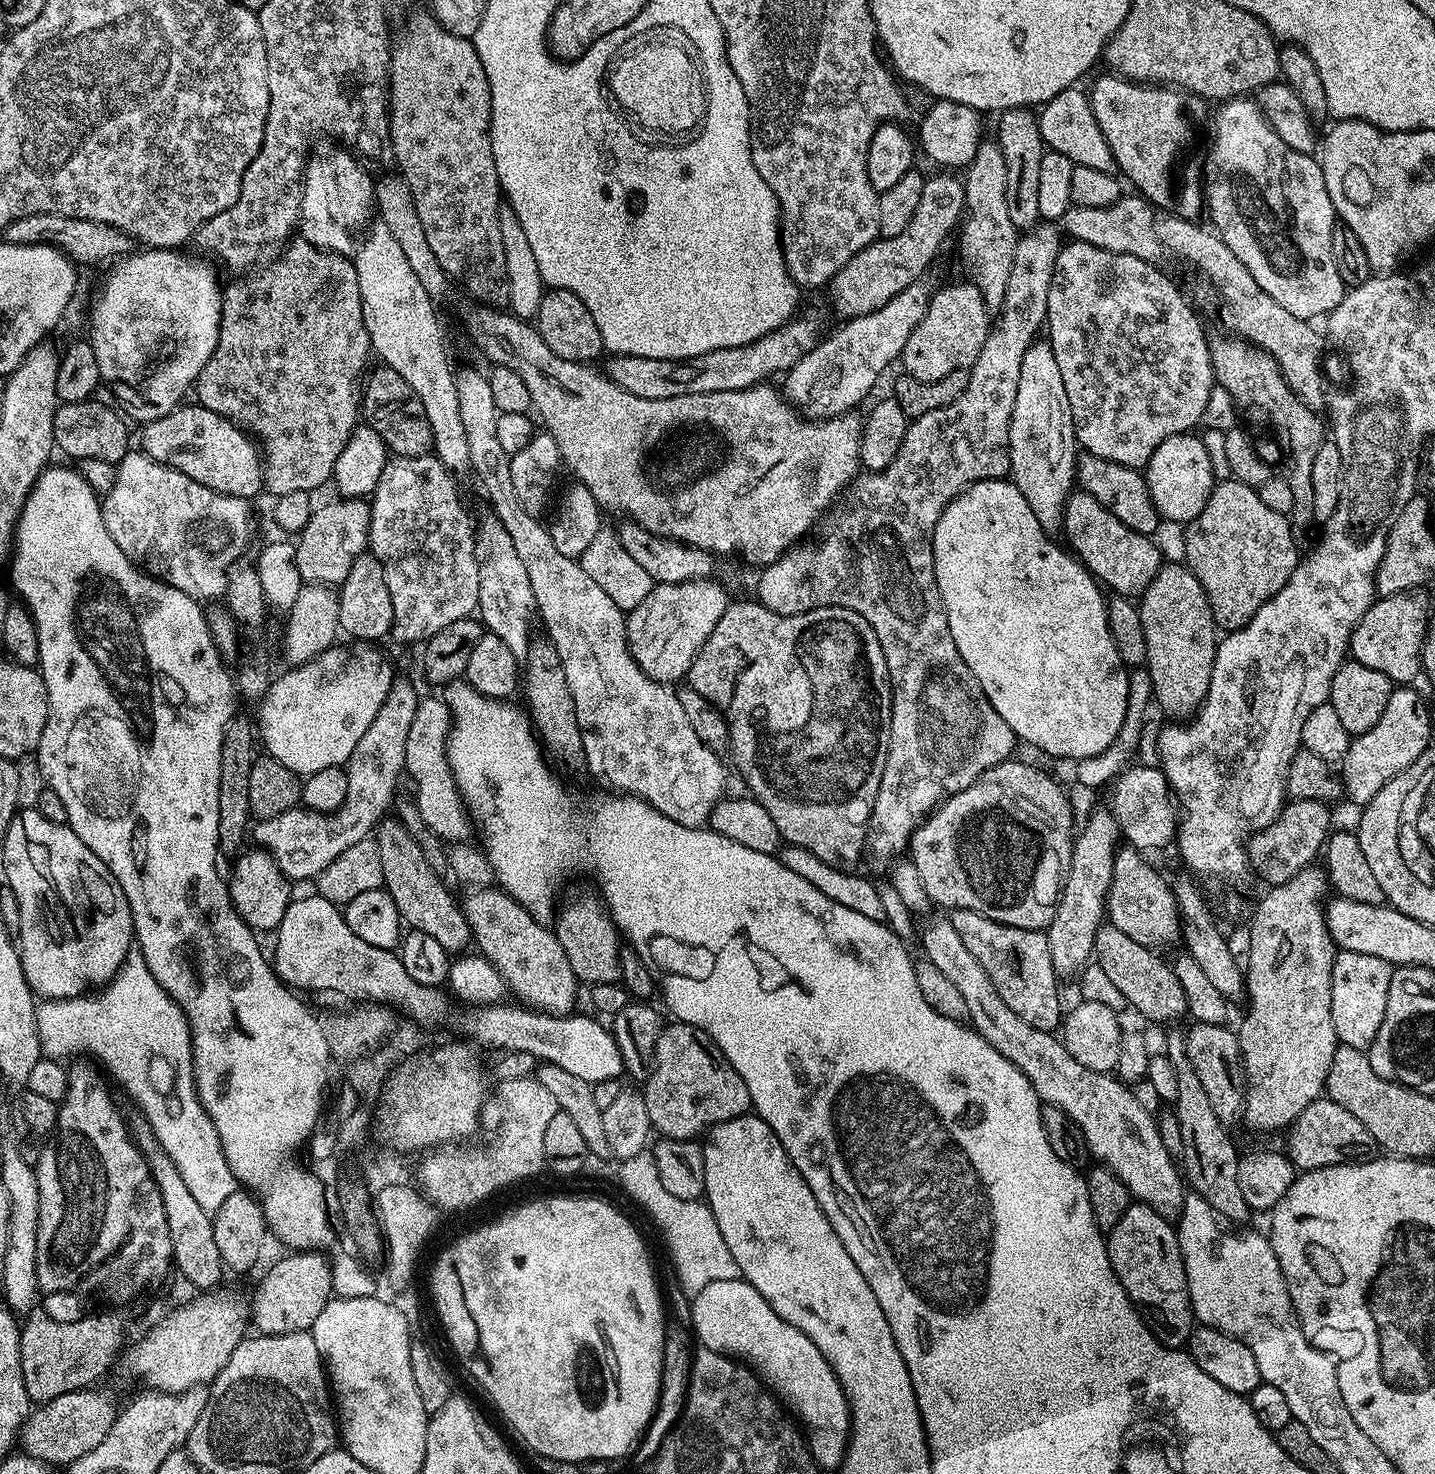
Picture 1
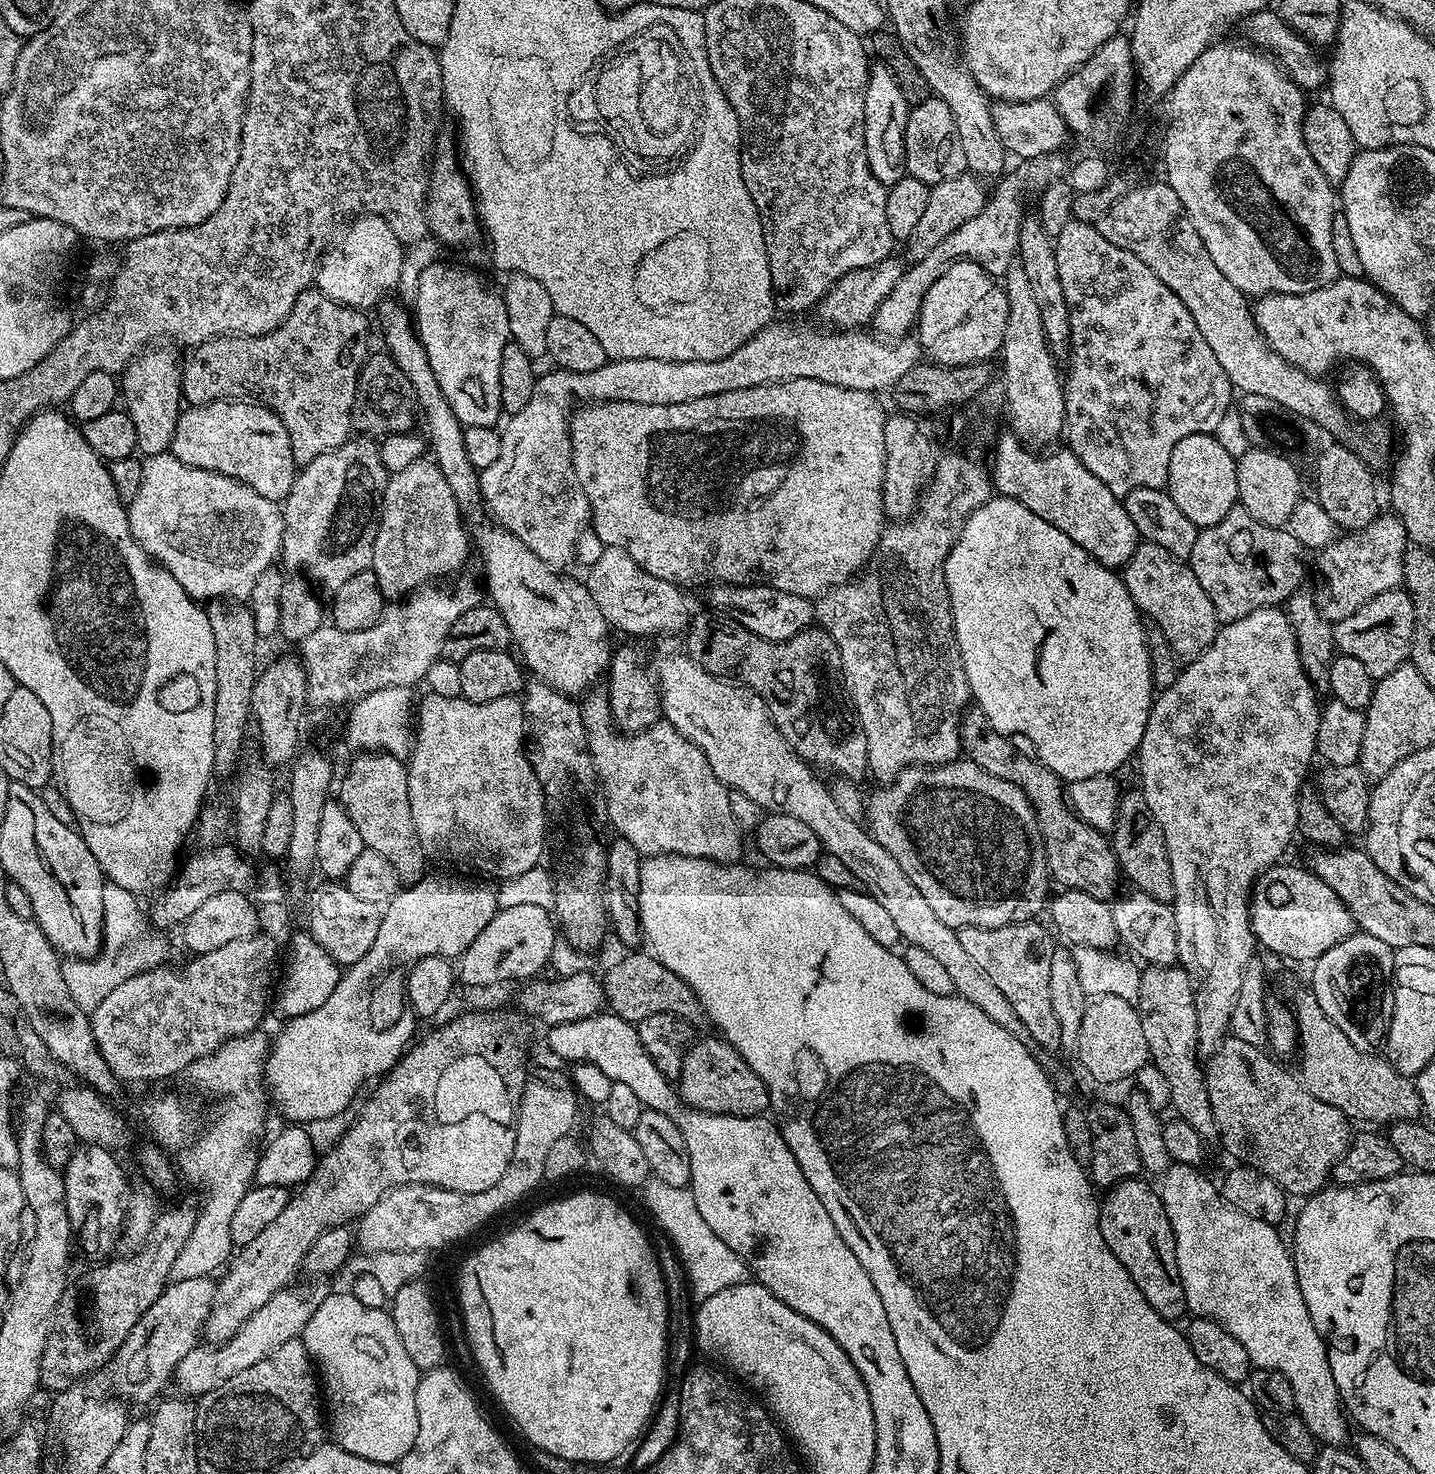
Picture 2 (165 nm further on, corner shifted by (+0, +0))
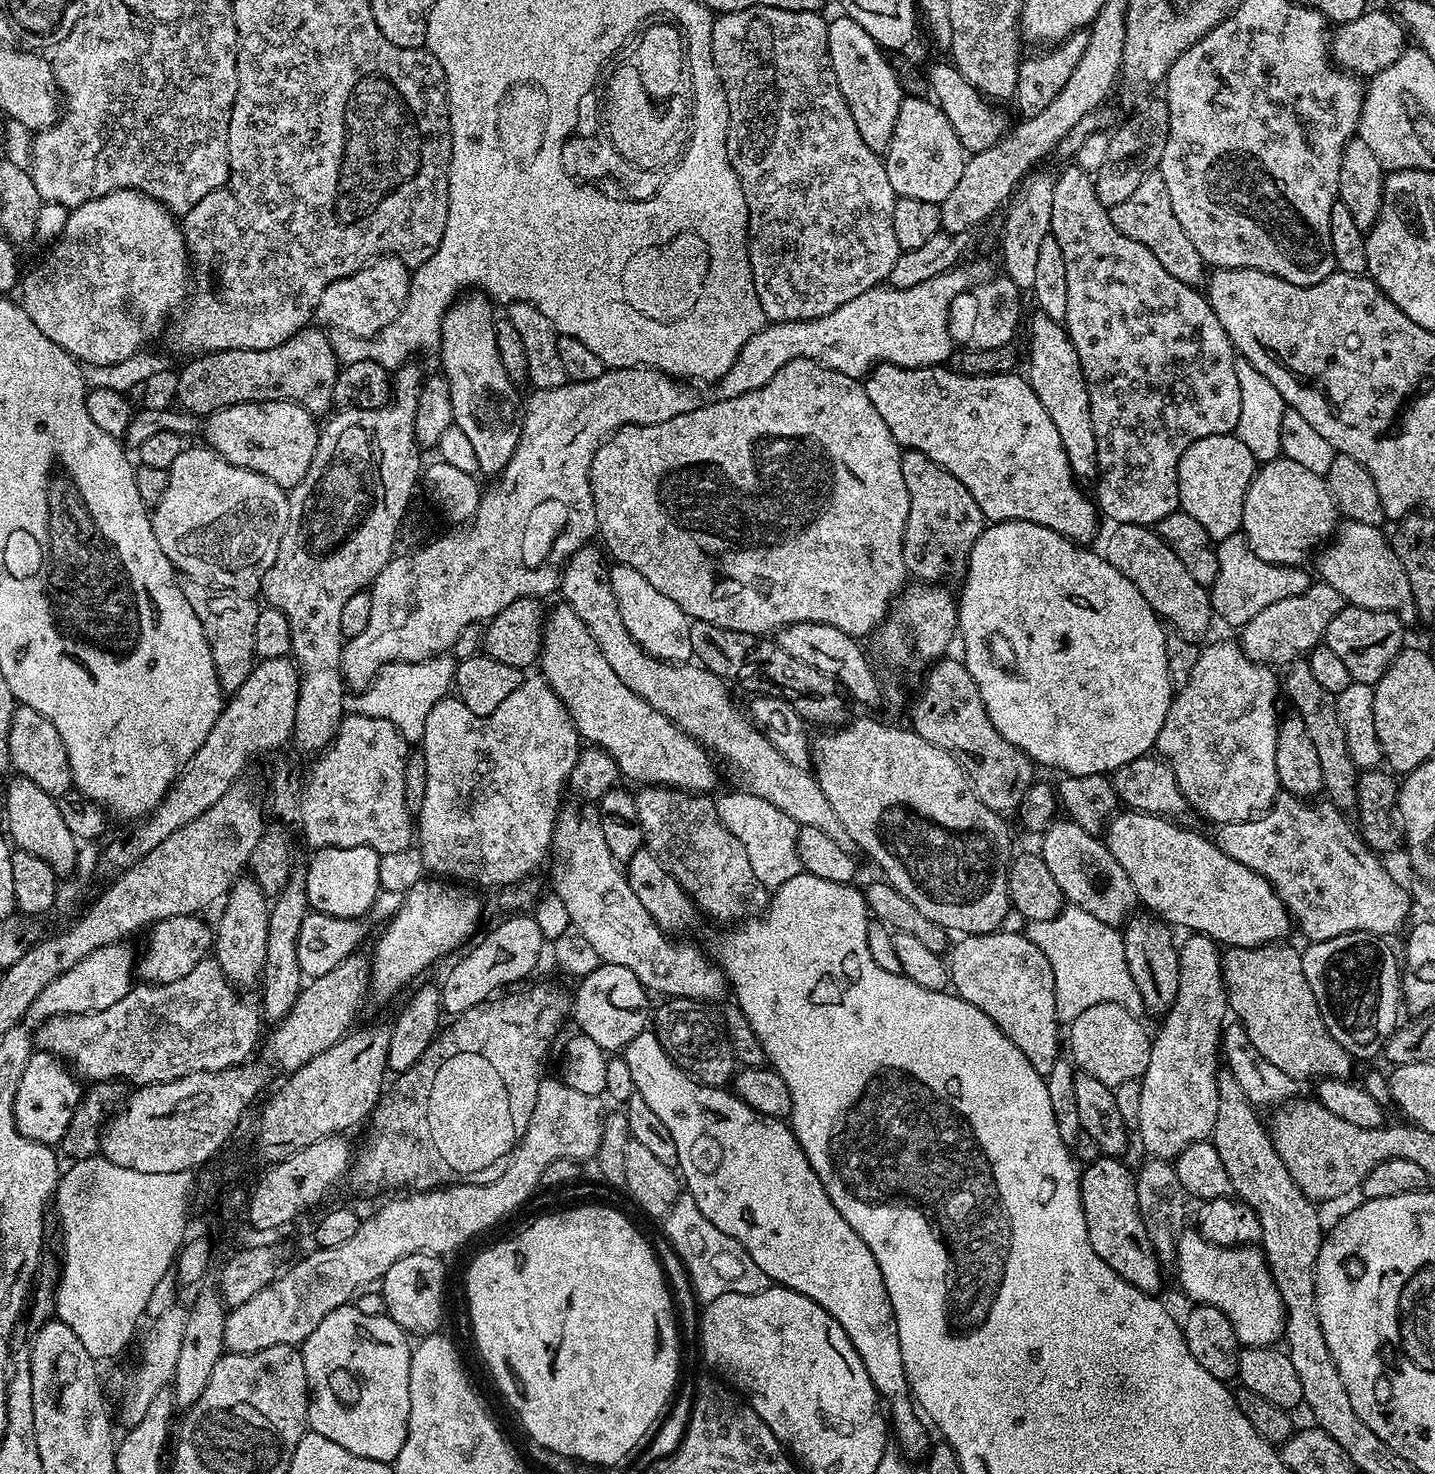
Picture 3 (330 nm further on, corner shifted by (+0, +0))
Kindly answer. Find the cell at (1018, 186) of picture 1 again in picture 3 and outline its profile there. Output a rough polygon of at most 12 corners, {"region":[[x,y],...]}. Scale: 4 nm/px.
{"region":[[1033,311],[1028,384],[1077,481],[1095,481],[1096,439],[1078,350]]}

